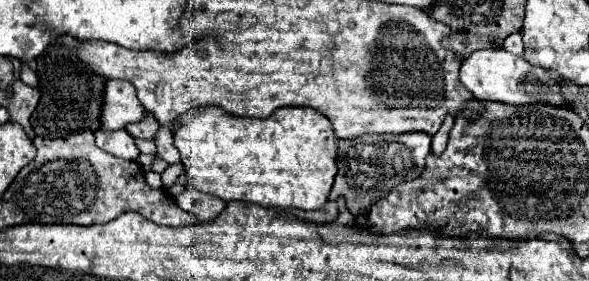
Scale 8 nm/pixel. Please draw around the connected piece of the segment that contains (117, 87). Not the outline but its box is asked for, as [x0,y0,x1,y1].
[103,80,145,130]

